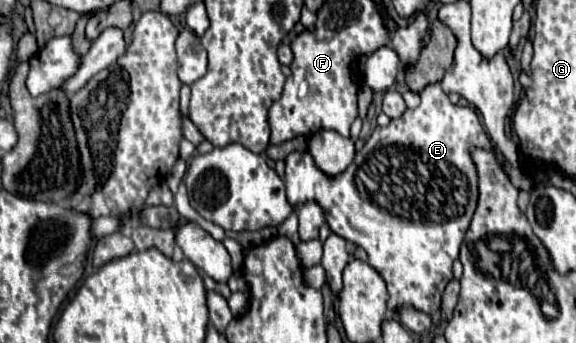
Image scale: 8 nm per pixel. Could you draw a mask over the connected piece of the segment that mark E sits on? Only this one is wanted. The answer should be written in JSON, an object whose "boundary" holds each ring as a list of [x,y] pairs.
{"boundary":[[[430,84],[420,92],[420,106],[408,108],[400,118],[390,120],[386,128],[376,128],[364,148],[354,156],[354,162],[338,178],[326,178],[314,164],[308,152],[292,152],[286,158],[286,194],[296,208],[304,202],[320,202],[324,206],[330,232],[340,234],[346,242],[362,246],[368,252],[368,262],[384,278],[388,286],[388,314],[396,316],[404,306],[416,308],[432,316],[440,310],[440,298],[446,284],[452,280],[452,264],[458,258],[460,244],[470,226],[478,202],[478,176],[470,158],[474,146],[492,152],[492,144],[470,106],[450,104],[440,84]]]}

